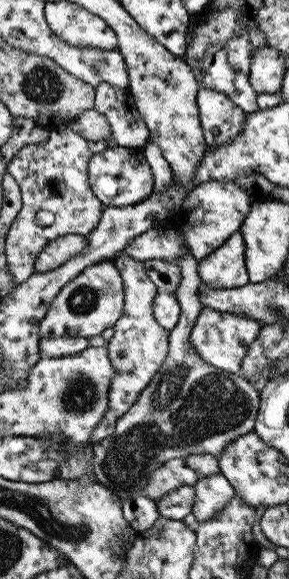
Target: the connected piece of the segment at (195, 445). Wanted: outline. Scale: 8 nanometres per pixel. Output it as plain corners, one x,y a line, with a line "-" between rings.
186,245
183,247
183,256
177,259
176,265
181,270
181,283
173,294
180,304
181,312
177,324
169,331
169,350
166,359
152,381
148,382
148,387
142,390
135,404
117,420
114,433
92,444
94,452
92,472
96,481
122,500
132,498
142,491
148,485
152,473
170,459
197,453
209,453
220,459
231,441
253,431
258,417
260,392
248,382
248,379
208,365
189,343
192,326
203,308
199,300
202,282
198,276
198,261

